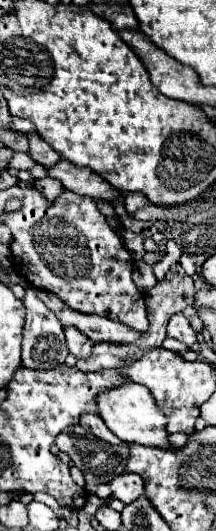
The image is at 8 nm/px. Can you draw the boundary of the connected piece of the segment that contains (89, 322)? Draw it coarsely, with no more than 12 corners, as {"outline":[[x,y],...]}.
{"outline":[[37,290],[61,324],[93,342],[135,342],[121,322],[69,310],[55,294]]}

